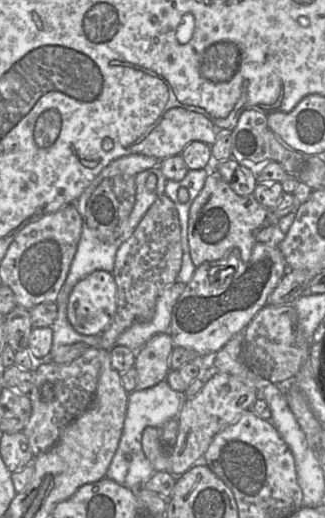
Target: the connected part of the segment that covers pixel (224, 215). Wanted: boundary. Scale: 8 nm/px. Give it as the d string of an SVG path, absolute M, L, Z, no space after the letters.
M211 170L189 212L187 237L192 262L199 267L204 262L229 256L233 249L238 249L241 259L248 262L254 245L268 243L272 238L273 228L278 223L279 219L272 209L261 205L253 194L248 196L236 194L219 173Z

